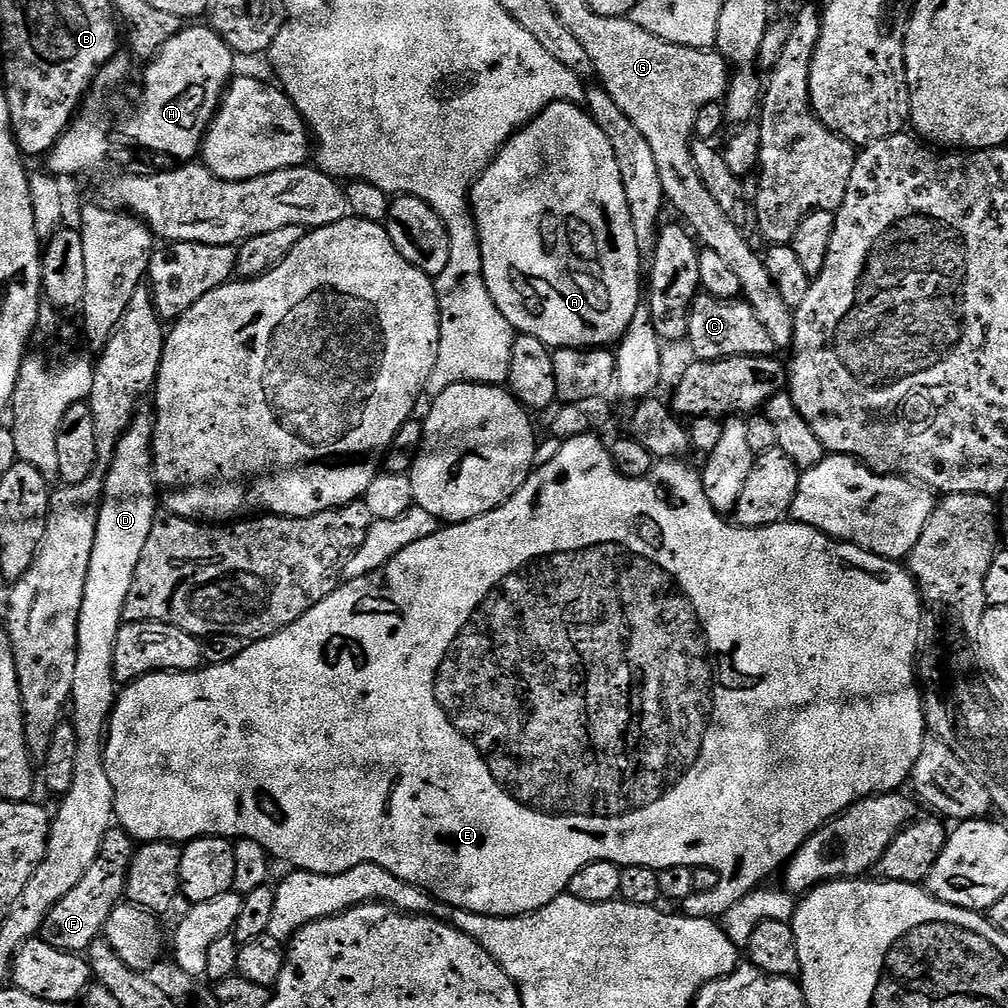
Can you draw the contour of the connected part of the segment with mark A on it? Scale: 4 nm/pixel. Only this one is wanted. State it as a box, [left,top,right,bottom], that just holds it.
[470,102,642,350]

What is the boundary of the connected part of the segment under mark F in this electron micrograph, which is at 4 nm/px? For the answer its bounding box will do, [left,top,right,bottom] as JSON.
[39,826,137,953]

